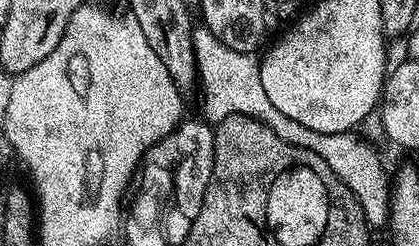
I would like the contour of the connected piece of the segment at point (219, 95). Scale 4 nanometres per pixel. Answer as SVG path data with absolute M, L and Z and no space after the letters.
M205 25L193 28L192 45L196 53L196 69L198 70L197 90L202 91L202 111L205 122L217 125L224 117L247 115L272 129L280 141L288 141L288 145L296 145L300 149L308 149L316 153L348 185L348 189L356 197L360 209L364 213L367 228L385 228L390 221L390 188L388 171L382 168L382 159L378 151L366 139L361 139L354 131L344 133L316 133L316 129L304 129L300 121L292 121L292 117L280 113L272 101L268 101L268 93L264 93L264 84L260 82L260 59L249 51L237 51L224 45Z

